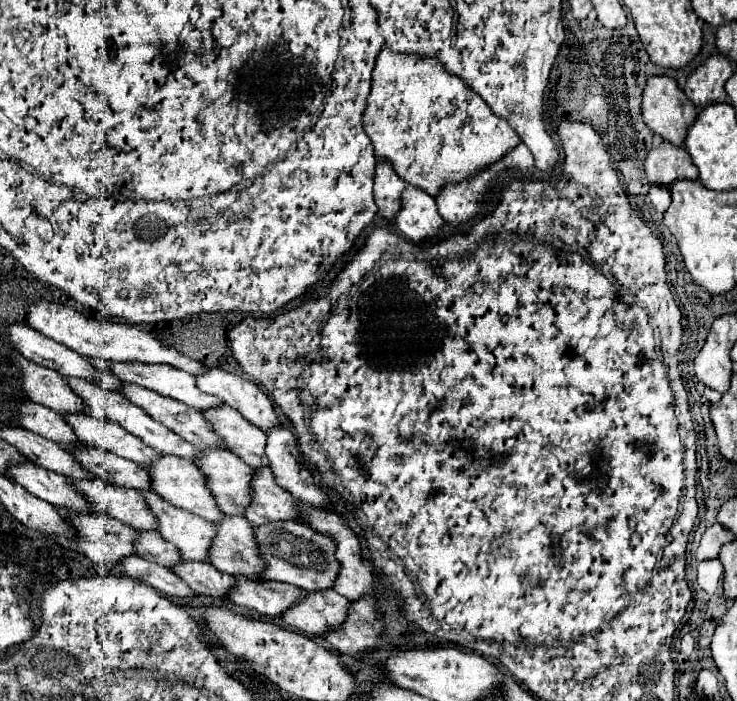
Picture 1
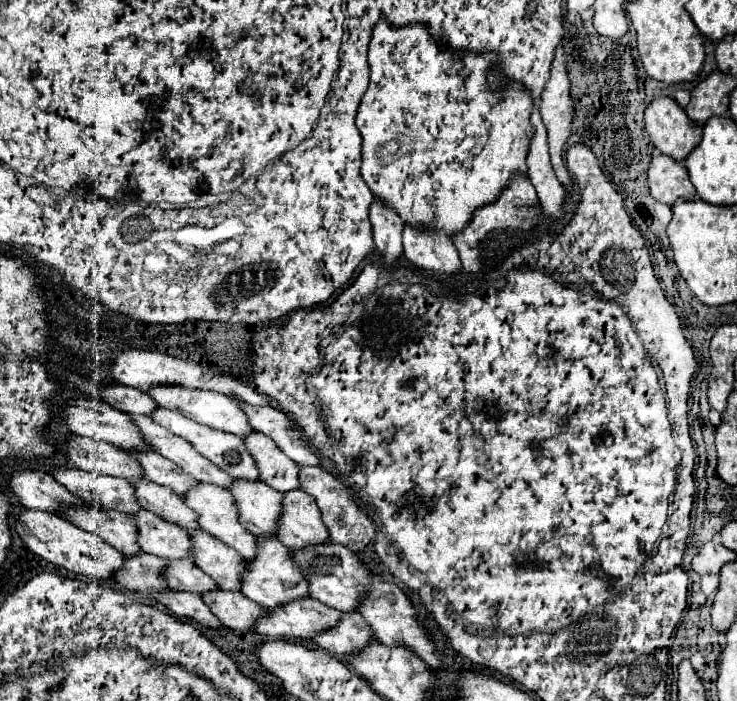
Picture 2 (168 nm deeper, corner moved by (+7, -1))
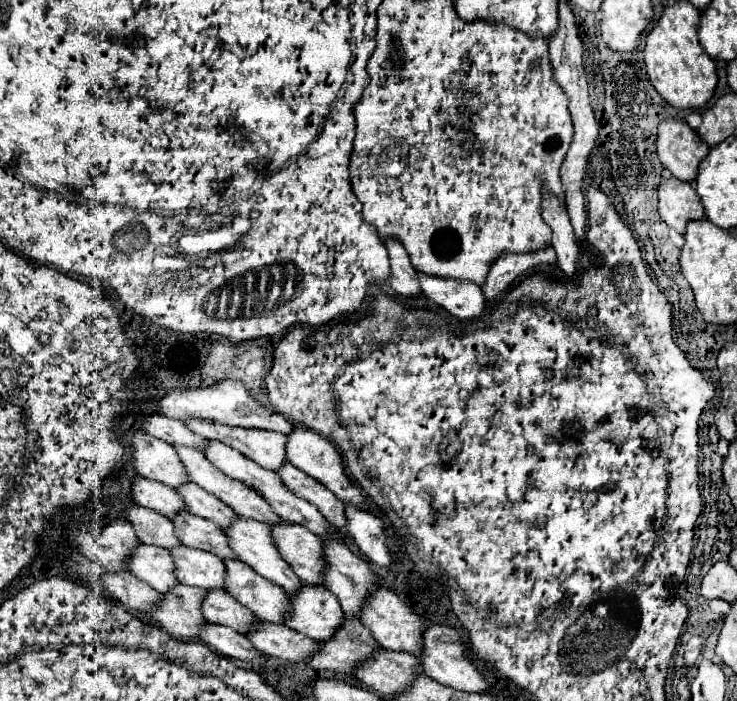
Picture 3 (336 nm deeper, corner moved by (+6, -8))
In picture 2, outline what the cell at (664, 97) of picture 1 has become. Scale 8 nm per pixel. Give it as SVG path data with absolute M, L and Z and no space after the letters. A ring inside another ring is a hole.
M668 96L654 98L644 110L644 126L652 144L666 156L684 160L700 142L702 128L690 122L684 108Z

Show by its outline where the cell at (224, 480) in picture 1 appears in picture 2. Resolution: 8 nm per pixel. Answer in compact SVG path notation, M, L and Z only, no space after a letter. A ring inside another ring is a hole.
M238 478L228 486L238 508L238 520L252 534L272 534L274 518L278 518L278 498L282 492L264 482Z

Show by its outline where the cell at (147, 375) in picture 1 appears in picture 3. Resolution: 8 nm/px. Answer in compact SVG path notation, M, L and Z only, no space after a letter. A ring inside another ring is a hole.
M185 421L185 425L207 439L221 441L237 449L263 469L279 471L287 461L287 437L281 433L263 429L231 429L227 425L211 425L211 421Z

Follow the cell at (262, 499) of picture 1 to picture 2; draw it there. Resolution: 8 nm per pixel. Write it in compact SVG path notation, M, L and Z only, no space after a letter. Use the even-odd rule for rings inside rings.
M288 490L282 498L282 512L278 516L278 540L288 548L310 546L328 540L328 530L320 520L314 498L302 490Z

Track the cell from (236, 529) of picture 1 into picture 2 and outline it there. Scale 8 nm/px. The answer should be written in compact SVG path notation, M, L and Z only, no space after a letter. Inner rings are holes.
M262 534L256 536L256 556L246 560L246 568L240 574L240 592L264 608L274 608L288 600L308 596L308 586L304 584L300 568L290 560L290 550L284 548L278 538Z

